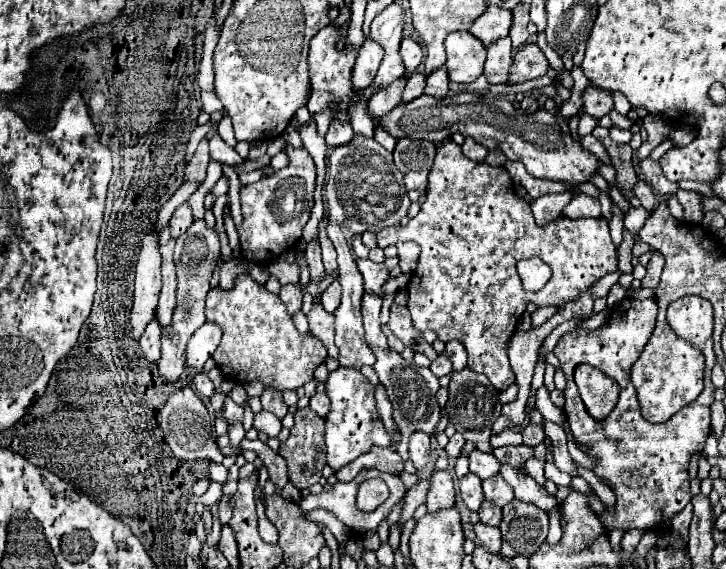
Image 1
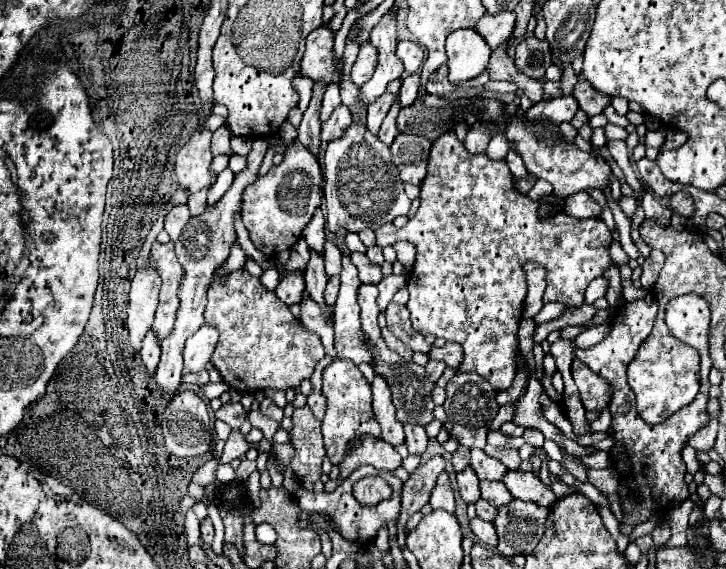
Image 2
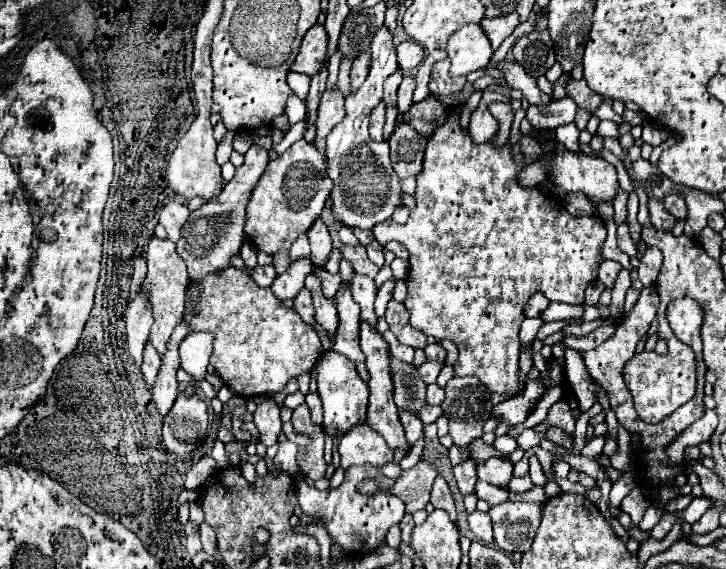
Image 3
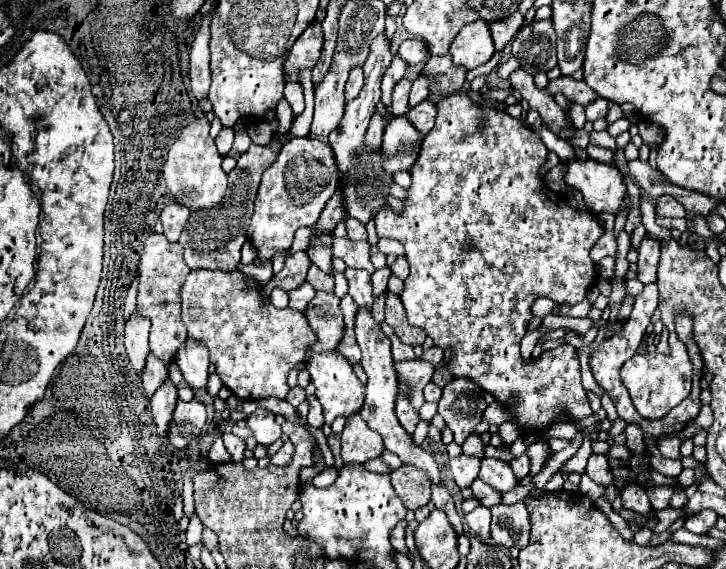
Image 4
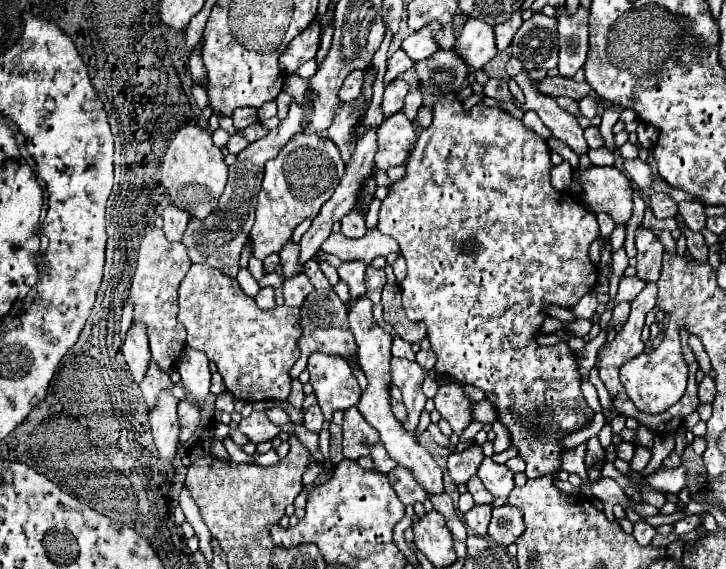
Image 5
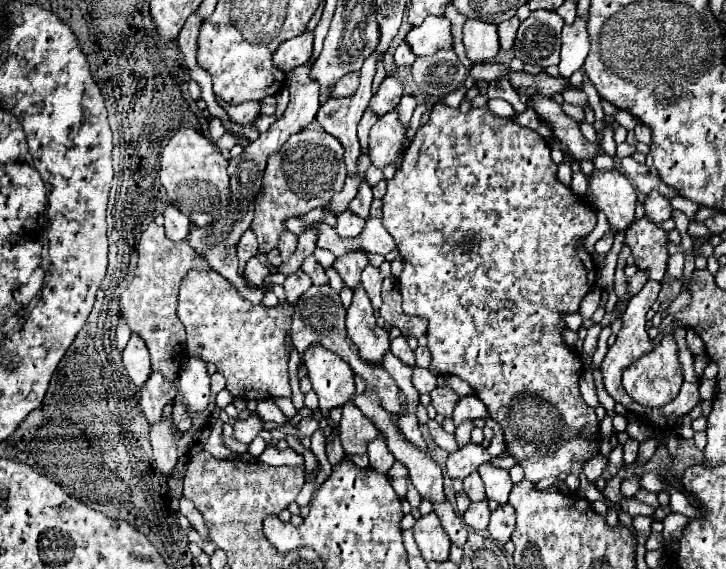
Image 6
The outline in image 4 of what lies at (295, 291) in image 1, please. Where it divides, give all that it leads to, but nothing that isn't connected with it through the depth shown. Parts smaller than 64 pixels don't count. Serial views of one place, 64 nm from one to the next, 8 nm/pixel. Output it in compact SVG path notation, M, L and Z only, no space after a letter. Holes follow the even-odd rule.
M288 252L282 272L278 272L272 282L268 282L268 284L260 288L259 291L263 299L269 299L274 286L284 288L286 292L292 290L292 288L298 288L306 280L308 266L310 266L310 260L308 260L306 252Z

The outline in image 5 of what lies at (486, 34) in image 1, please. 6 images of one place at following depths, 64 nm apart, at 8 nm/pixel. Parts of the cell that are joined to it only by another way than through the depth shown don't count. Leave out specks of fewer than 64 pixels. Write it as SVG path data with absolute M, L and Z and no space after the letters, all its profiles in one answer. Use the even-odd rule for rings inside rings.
M516 12L516 14L510 16L506 22L494 26L494 32L496 32L496 46L498 46L500 52L510 46L510 42L512 42L512 38L514 38L516 30L520 28L520 24L522 24L522 18L520 18L520 12Z

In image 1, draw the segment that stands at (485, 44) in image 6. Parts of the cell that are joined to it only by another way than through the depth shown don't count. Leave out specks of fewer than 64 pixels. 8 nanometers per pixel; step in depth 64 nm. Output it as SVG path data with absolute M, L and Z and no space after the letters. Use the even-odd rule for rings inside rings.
M468 30L452 32L446 38L446 54L446 68L452 82L474 82L484 70L486 46Z

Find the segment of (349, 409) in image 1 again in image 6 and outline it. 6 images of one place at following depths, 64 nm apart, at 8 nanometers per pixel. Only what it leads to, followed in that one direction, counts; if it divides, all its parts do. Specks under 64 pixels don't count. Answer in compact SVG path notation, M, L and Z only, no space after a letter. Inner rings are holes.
M312 344L312 348L304 352L304 366L324 416L328 416L328 410L344 406L354 394L354 372L350 364L334 352L328 352L328 348Z

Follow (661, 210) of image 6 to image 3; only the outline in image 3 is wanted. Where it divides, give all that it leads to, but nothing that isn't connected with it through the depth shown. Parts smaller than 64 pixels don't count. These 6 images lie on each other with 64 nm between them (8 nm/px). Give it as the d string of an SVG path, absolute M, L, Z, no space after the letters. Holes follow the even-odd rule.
M676 194L666 196L666 198L662 198L662 204L674 218L678 218L678 220L686 218L686 202L682 196L676 196Z

